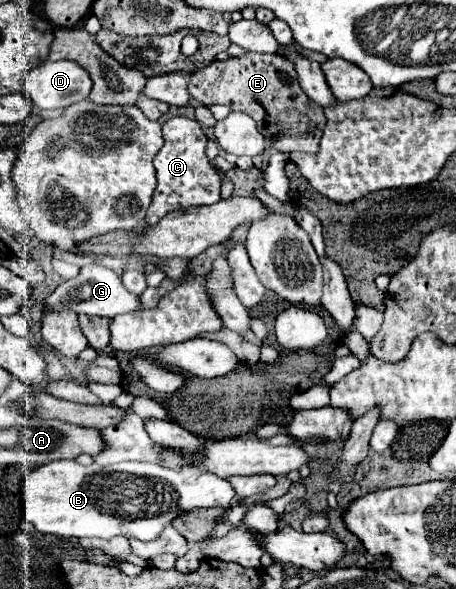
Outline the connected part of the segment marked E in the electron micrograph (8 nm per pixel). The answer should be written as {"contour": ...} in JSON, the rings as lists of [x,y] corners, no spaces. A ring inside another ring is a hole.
{"contour":[[[245,53],[241,57],[229,57],[225,61],[213,61],[189,75],[187,83],[189,93],[203,105],[227,105],[231,111],[241,111],[247,113],[249,117],[255,119],[257,129],[261,135],[267,139],[267,143],[283,153],[309,153],[315,155],[319,151],[319,141],[321,133],[325,129],[325,115],[323,107],[317,107],[305,91],[301,91],[297,83],[297,73],[293,69],[293,63],[287,61],[279,53]],[[281,109],[297,109],[311,119],[311,137],[309,139],[295,139],[287,141],[287,137],[281,137],[275,129],[275,117],[281,113]]]}

